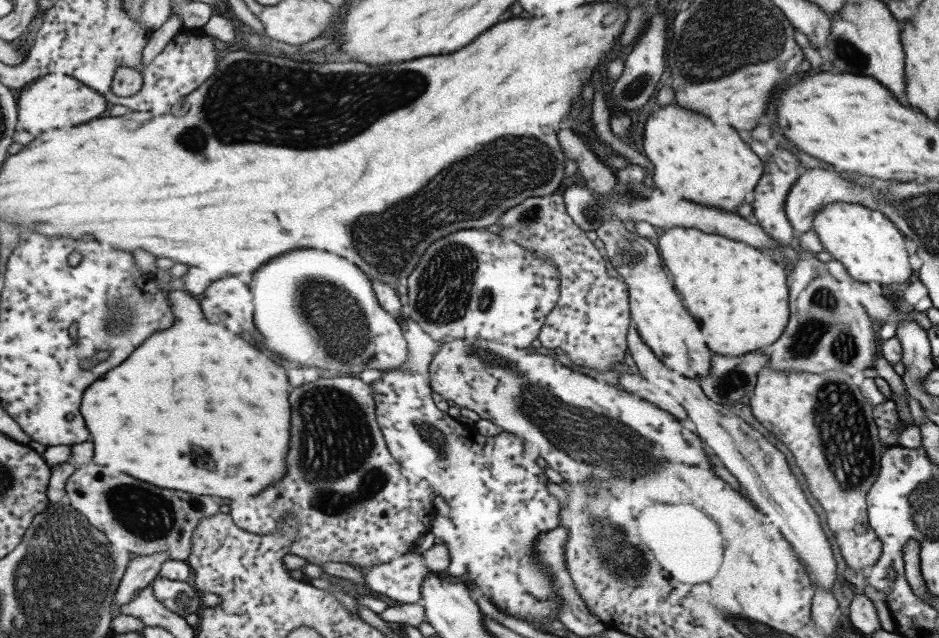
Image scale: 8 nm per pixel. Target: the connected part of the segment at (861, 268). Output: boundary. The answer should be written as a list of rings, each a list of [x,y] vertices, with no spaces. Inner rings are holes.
[[[836,202],[824,206],[813,218],[814,232],[818,235],[824,251],[842,262],[848,274],[860,282],[871,284],[907,284],[916,273],[910,267],[904,234],[876,209],[858,204]]]

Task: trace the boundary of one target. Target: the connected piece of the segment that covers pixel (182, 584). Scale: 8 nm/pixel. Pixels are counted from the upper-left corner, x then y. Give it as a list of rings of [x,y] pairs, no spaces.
[[[158,576],[150,586],[153,588],[156,598],[178,616],[186,617],[188,614],[198,614],[203,606],[202,594],[186,581],[175,581]]]

